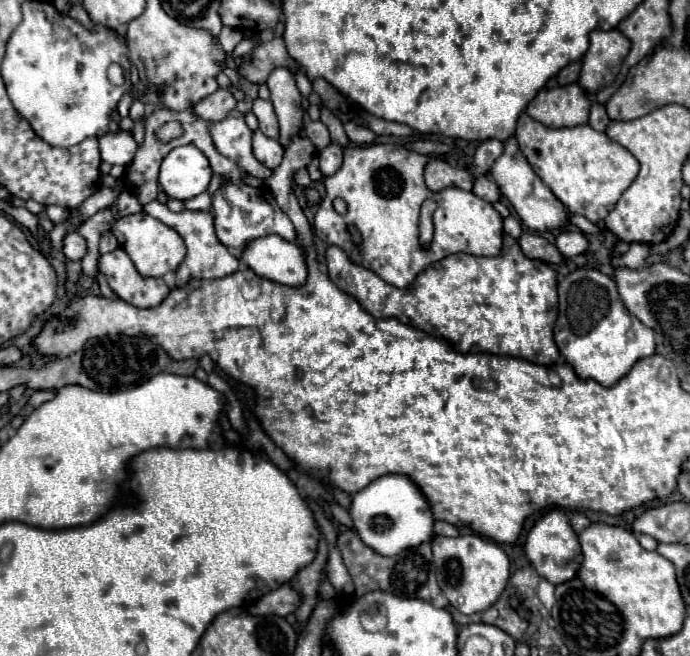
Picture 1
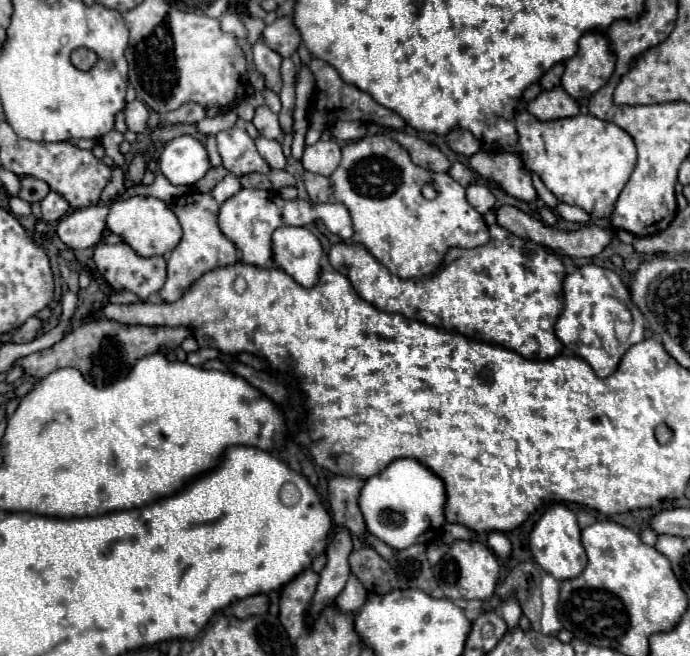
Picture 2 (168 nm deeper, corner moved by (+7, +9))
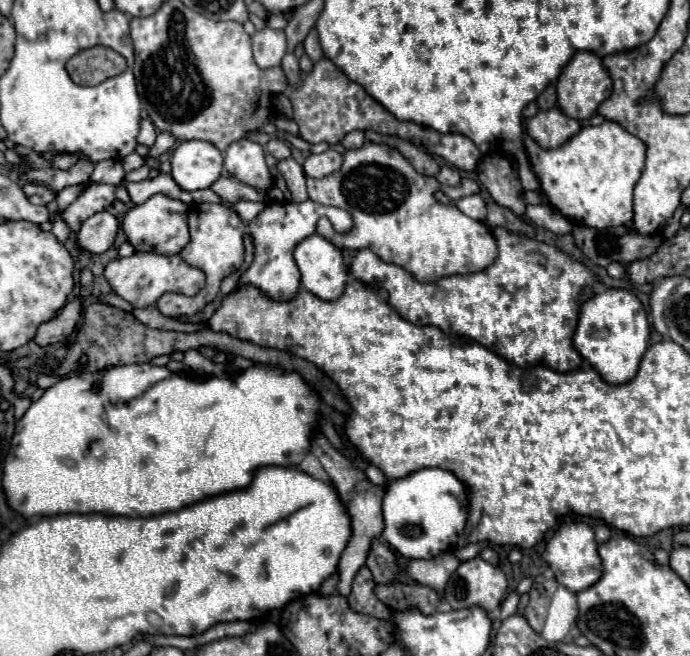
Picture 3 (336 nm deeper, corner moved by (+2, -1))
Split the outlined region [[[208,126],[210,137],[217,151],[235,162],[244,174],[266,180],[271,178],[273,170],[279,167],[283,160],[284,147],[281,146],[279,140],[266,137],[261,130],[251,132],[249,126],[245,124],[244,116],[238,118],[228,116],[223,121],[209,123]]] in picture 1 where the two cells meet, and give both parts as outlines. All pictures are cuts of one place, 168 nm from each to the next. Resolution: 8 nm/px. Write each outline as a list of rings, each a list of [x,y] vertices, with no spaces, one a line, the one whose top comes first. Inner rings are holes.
[[[228,116],[223,121],[209,123],[208,126],[217,151],[235,162],[244,174],[262,180],[271,178],[273,170],[257,161],[253,154],[253,132],[245,124],[244,116],[238,118]]]
[[[261,130],[253,132],[252,151],[257,161],[268,169],[276,169],[283,160],[284,147],[281,146],[279,140],[266,137]]]

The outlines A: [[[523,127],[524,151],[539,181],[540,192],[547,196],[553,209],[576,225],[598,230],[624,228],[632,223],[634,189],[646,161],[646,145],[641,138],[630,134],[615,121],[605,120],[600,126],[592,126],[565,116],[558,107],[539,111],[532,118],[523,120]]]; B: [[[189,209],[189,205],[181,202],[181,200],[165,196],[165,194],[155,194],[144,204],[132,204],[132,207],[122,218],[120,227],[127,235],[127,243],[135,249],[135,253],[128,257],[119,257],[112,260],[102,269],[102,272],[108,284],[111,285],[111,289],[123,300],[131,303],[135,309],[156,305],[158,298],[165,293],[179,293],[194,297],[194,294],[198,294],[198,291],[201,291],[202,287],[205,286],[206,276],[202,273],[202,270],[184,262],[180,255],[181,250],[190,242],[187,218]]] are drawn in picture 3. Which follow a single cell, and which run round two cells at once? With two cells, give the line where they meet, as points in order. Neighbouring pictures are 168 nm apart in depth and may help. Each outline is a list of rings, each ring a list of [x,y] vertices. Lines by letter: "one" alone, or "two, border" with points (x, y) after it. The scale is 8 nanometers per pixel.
A: two, border (583, 123), (579, 131), (567, 141), (554, 148), (544, 149), (529, 135), (525, 136)
B: two, border (135, 251), (154, 251), (162, 254), (176, 253), (179, 255)

